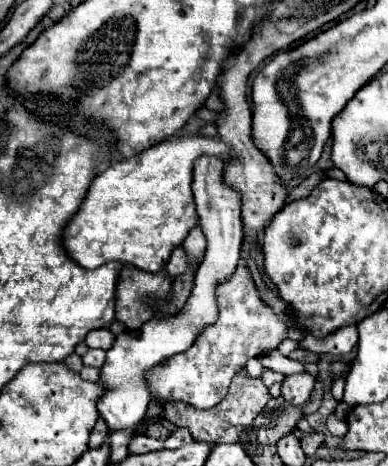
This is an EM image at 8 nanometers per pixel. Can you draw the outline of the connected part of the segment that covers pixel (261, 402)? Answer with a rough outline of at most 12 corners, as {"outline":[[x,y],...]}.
{"outline":[[234,376],[208,410],[166,402],[164,418],[194,440],[238,442],[270,400],[262,380]]}

